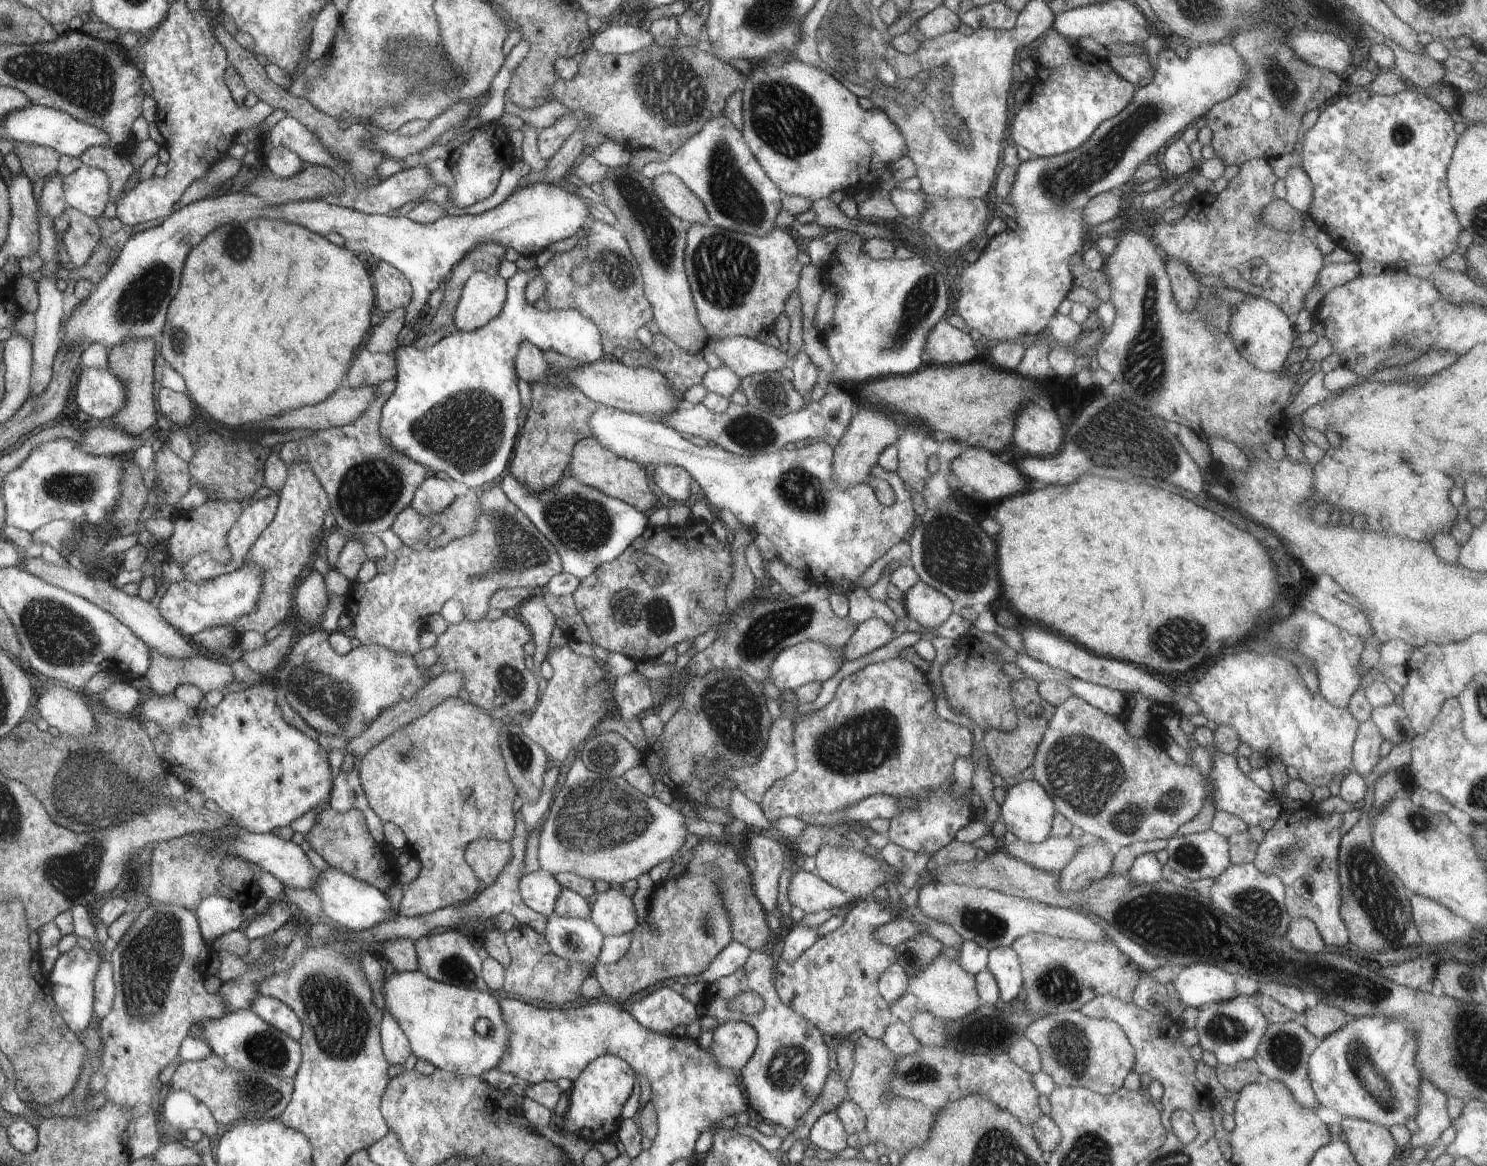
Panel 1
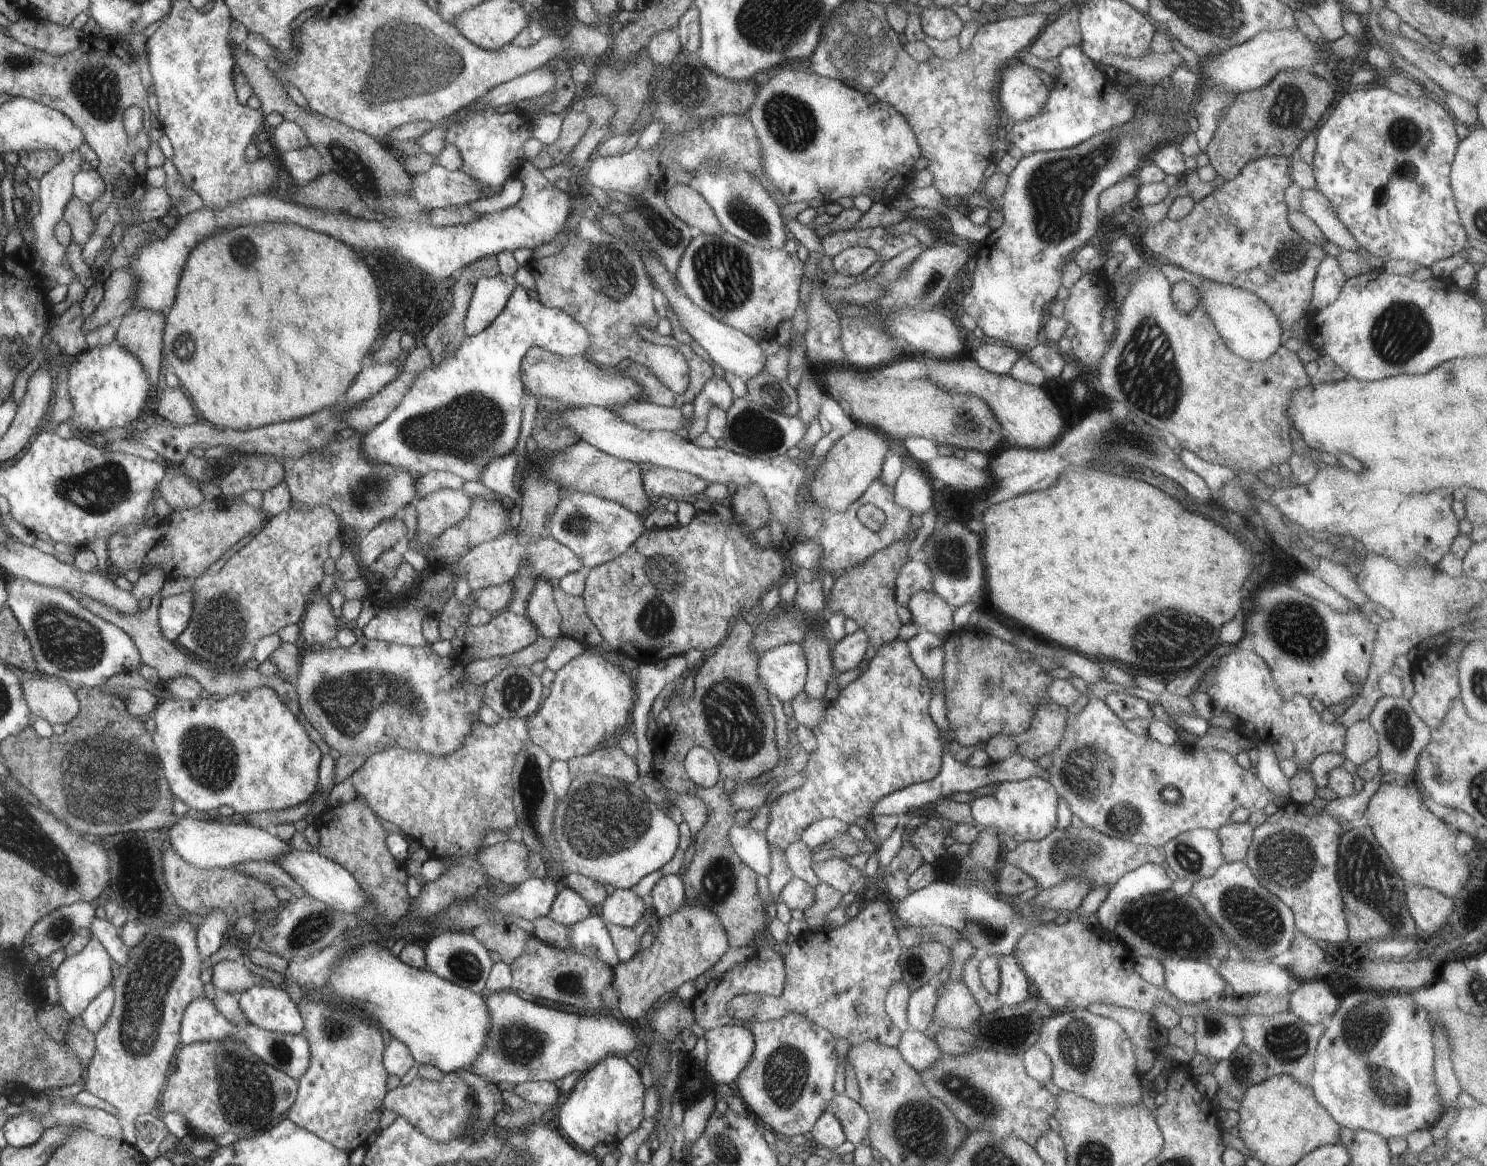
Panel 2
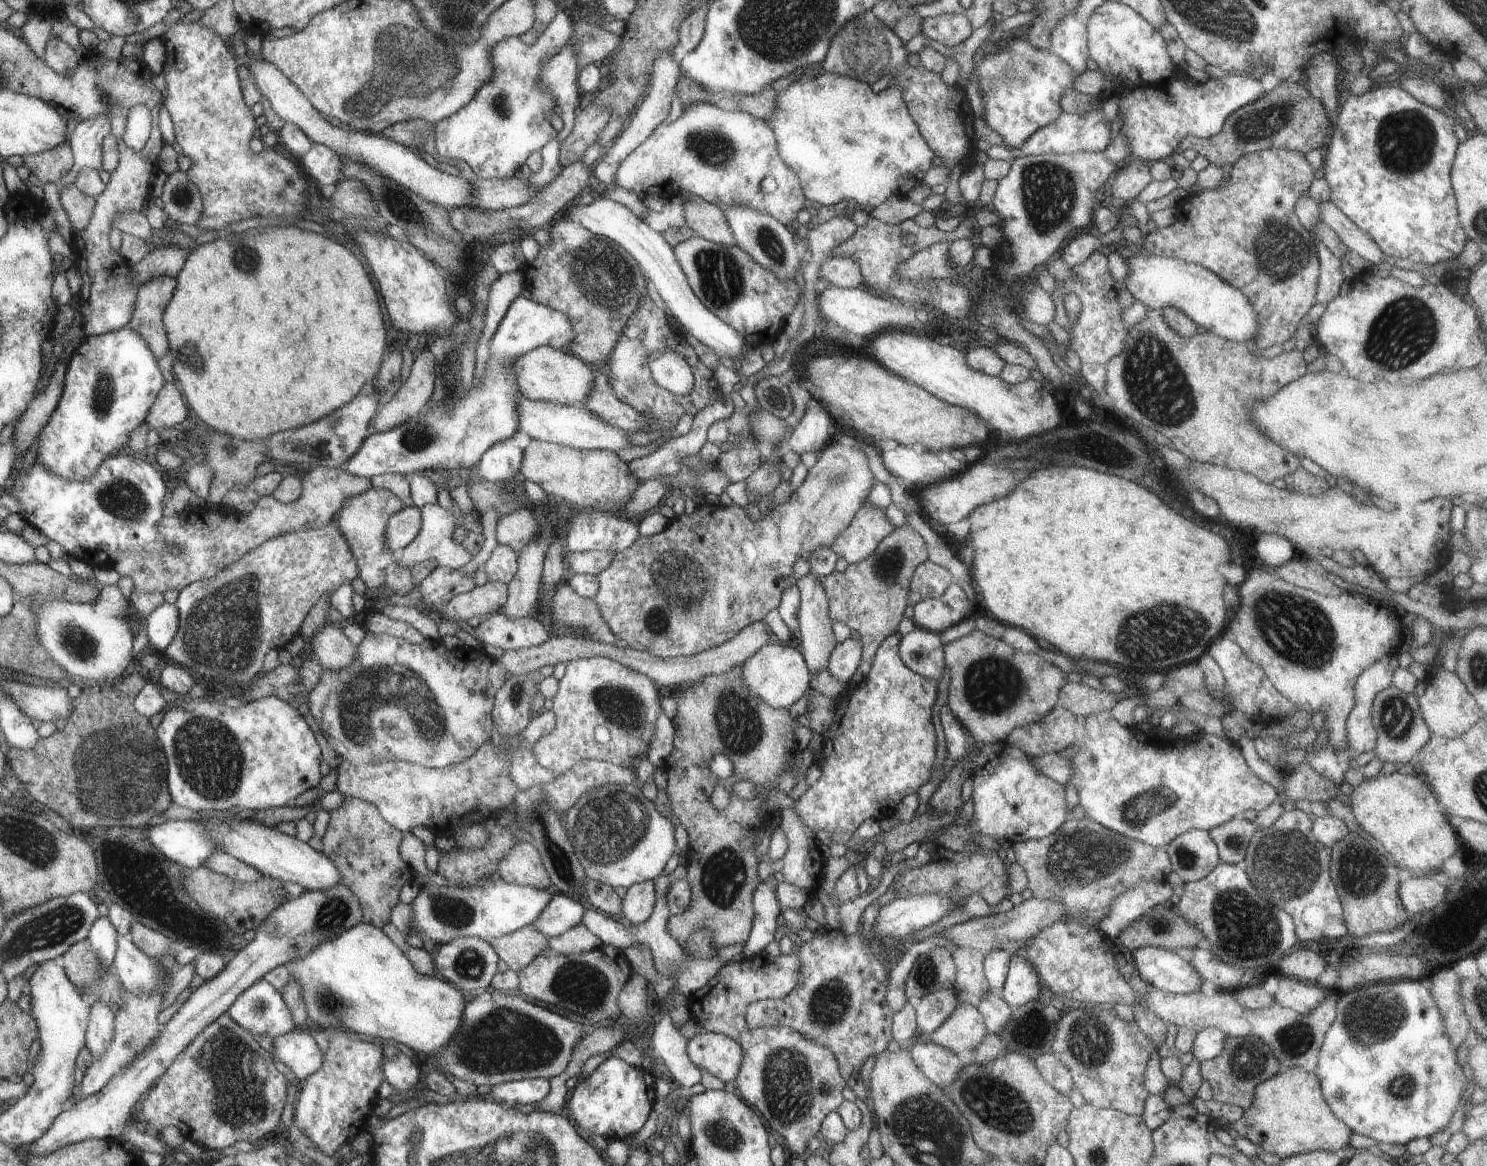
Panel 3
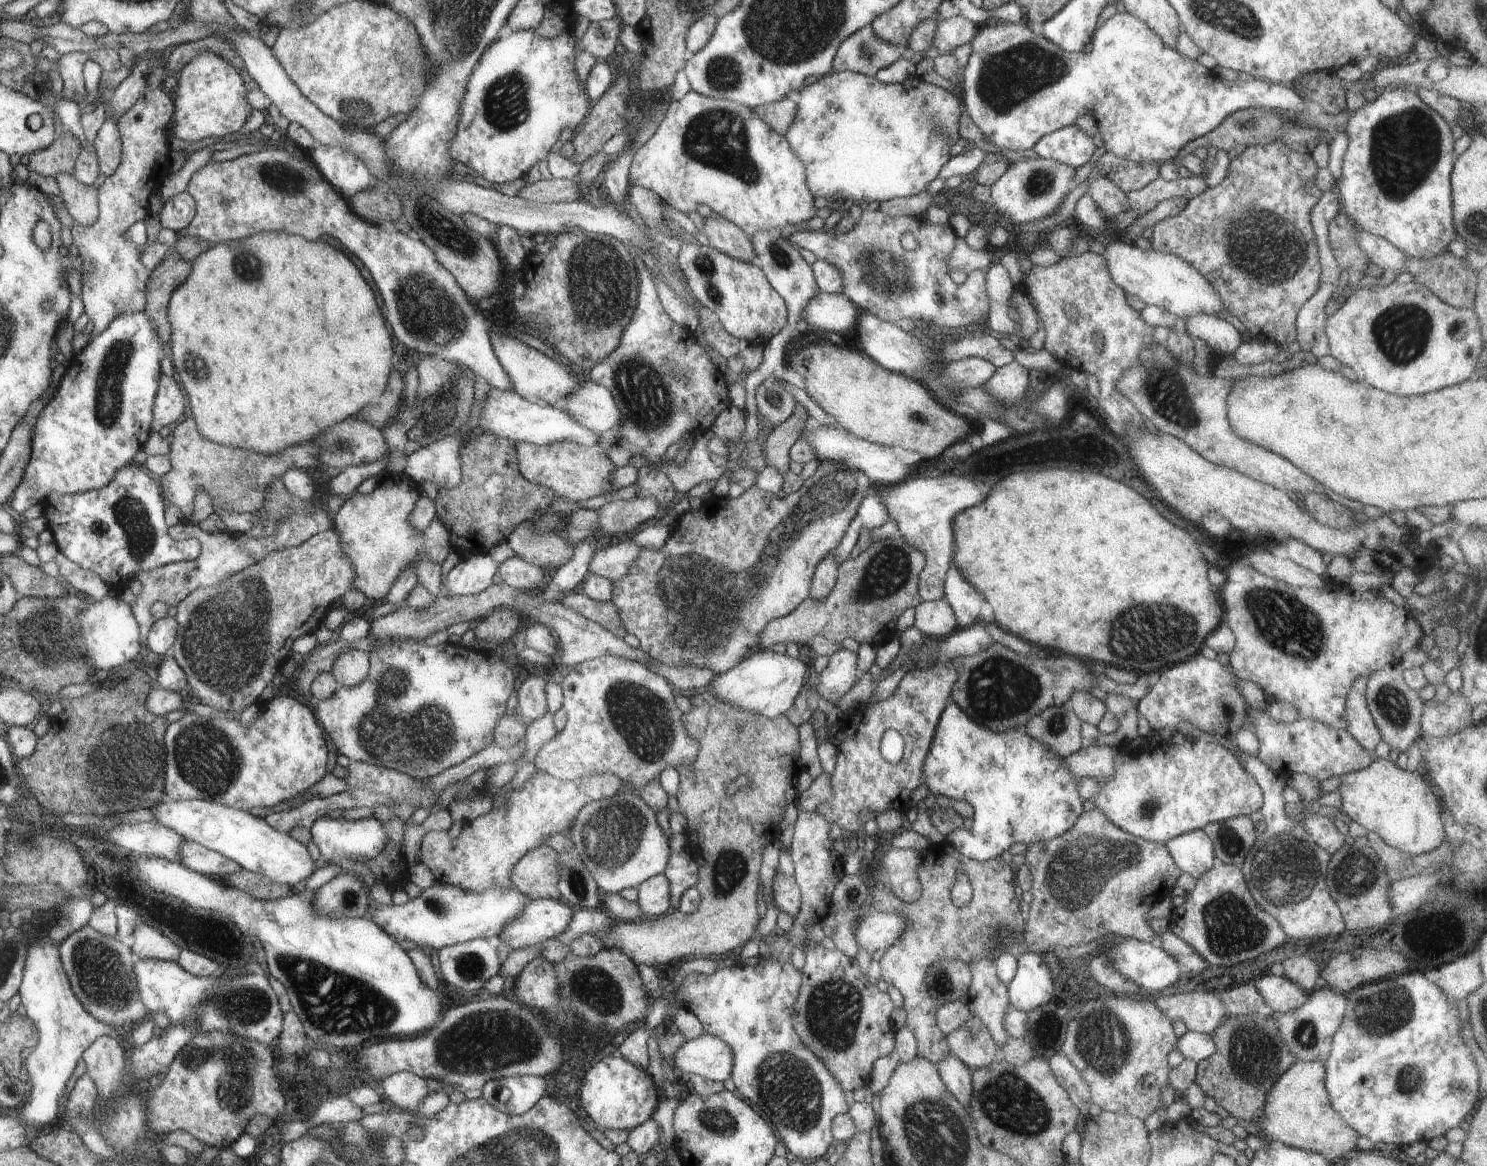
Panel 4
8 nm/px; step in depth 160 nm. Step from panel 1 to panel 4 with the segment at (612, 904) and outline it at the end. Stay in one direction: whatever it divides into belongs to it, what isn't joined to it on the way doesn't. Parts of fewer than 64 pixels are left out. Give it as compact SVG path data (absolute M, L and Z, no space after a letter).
M664 873L645 881L638 886L638 899L636 904L642 910L643 918L660 918L671 910L670 908L670 882Z

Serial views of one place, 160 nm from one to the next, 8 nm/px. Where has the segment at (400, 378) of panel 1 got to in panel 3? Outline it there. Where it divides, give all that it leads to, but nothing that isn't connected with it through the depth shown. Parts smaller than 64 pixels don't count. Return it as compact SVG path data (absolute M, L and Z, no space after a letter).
M518 296L506 310L490 340L486 372L478 384L474 378L466 394L424 408L396 428L364 438L362 448L342 469L370 480L388 473L411 477L424 470L444 473L466 468L473 471L496 442L508 441L516 432L520 402L520 386L514 373L516 362L540 346L566 350L575 338L576 332L570 316Z

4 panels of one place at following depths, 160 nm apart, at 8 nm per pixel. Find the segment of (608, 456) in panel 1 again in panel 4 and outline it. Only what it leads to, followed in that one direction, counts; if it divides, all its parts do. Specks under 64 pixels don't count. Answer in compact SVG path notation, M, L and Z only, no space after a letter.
M520 442L515 444L515 451L518 452L519 470L524 478L550 488L558 499L586 501L618 490L616 484L612 484L612 477L619 468L609 460L608 449L598 443L584 447L574 442L554 442L546 446Z

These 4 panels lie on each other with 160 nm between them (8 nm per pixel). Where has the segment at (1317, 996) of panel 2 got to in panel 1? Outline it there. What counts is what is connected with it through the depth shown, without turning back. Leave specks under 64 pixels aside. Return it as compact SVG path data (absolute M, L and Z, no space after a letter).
M1319 1001L1304 1011L1306 1030L1317 1037L1325 1037L1348 1023L1348 1014L1329 1002Z

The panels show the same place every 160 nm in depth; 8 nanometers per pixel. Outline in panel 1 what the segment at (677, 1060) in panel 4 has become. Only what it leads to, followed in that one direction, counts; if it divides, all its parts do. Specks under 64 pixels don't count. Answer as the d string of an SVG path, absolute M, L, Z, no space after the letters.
M728 1021L713 1030L712 1044L708 1050L721 1067L741 1074L756 1047L757 1032L753 1026L740 1021Z

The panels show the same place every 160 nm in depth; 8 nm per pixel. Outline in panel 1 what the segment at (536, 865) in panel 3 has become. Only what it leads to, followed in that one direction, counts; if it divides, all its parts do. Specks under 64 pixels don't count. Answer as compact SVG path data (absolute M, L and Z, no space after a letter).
M478 839L467 846L466 859L484 887L496 882L514 851L510 841Z

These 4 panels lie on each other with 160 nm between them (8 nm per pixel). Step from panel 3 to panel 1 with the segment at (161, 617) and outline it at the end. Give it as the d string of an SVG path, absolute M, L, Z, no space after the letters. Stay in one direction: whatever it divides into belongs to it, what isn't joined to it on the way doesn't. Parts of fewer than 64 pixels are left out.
M244 565L238 570L216 577L214 580L172 583L156 604L164 620L185 637L193 637L204 629L234 622L255 611L262 588L263 572L258 567Z

